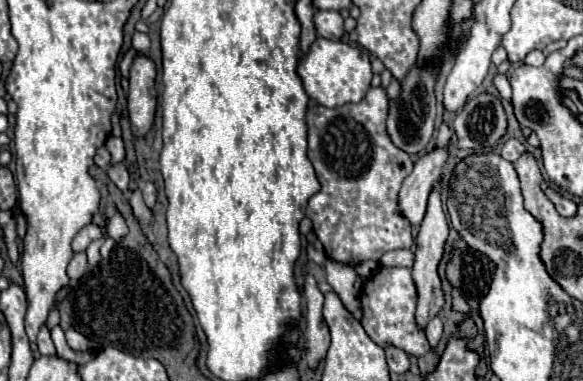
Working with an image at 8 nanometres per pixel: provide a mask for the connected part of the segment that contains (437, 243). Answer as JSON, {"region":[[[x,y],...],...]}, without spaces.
{"region":[[[440,182],[434,184],[430,196],[428,196],[428,210],[426,216],[420,224],[420,232],[416,236],[416,250],[414,250],[414,266],[412,266],[412,278],[414,278],[414,286],[418,292],[418,310],[416,310],[416,324],[420,330],[426,328],[426,324],[438,314],[438,310],[444,304],[444,296],[442,296],[442,284],[438,278],[438,262],[442,258],[444,252],[444,242],[448,238],[448,222],[444,216],[444,208],[442,208],[442,200],[440,200]]]}

